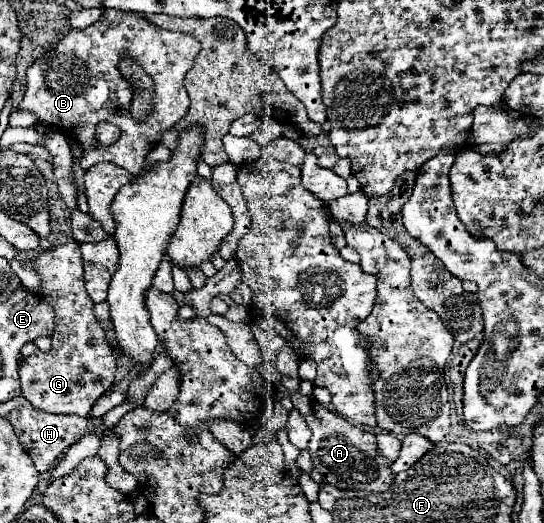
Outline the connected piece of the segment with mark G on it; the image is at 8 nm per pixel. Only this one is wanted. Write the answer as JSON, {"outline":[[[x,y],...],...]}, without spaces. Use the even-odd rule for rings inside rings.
{"outline":[[[69,240],[31,260],[41,278],[41,294],[55,310],[55,332],[49,352],[29,356],[19,370],[21,396],[35,408],[51,414],[89,416],[91,406],[111,388],[115,378],[115,356],[105,340],[101,324],[93,316],[93,302],[83,286],[83,260],[79,242]]]}

